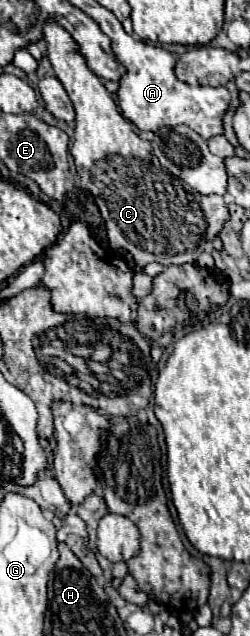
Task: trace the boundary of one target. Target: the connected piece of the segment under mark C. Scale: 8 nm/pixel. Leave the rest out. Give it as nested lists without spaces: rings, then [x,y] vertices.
[[[47,22],[43,28],[43,36],[47,42],[49,50],[49,60],[55,68],[55,76],[61,80],[63,88],[67,90],[75,112],[77,112],[77,126],[75,126],[75,142],[71,148],[71,154],[75,158],[77,174],[81,180],[81,188],[87,190],[105,222],[105,230],[109,236],[109,244],[113,248],[125,248],[133,260],[137,262],[137,268],[143,268],[149,262],[157,262],[161,266],[171,266],[171,264],[187,264],[187,262],[197,262],[201,250],[201,244],[207,240],[213,240],[221,232],[225,222],[230,218],[229,211],[224,202],[223,196],[197,196],[197,204],[193,206],[183,206],[181,200],[177,198],[175,188],[171,186],[171,174],[157,164],[153,166],[153,156],[151,156],[151,144],[147,140],[141,140],[135,134],[133,124],[123,118],[119,112],[113,94],[103,86],[101,78],[97,78],[85,64],[83,56],[77,52],[79,46],[71,38],[69,32],[65,32],[61,26],[55,22]]]

